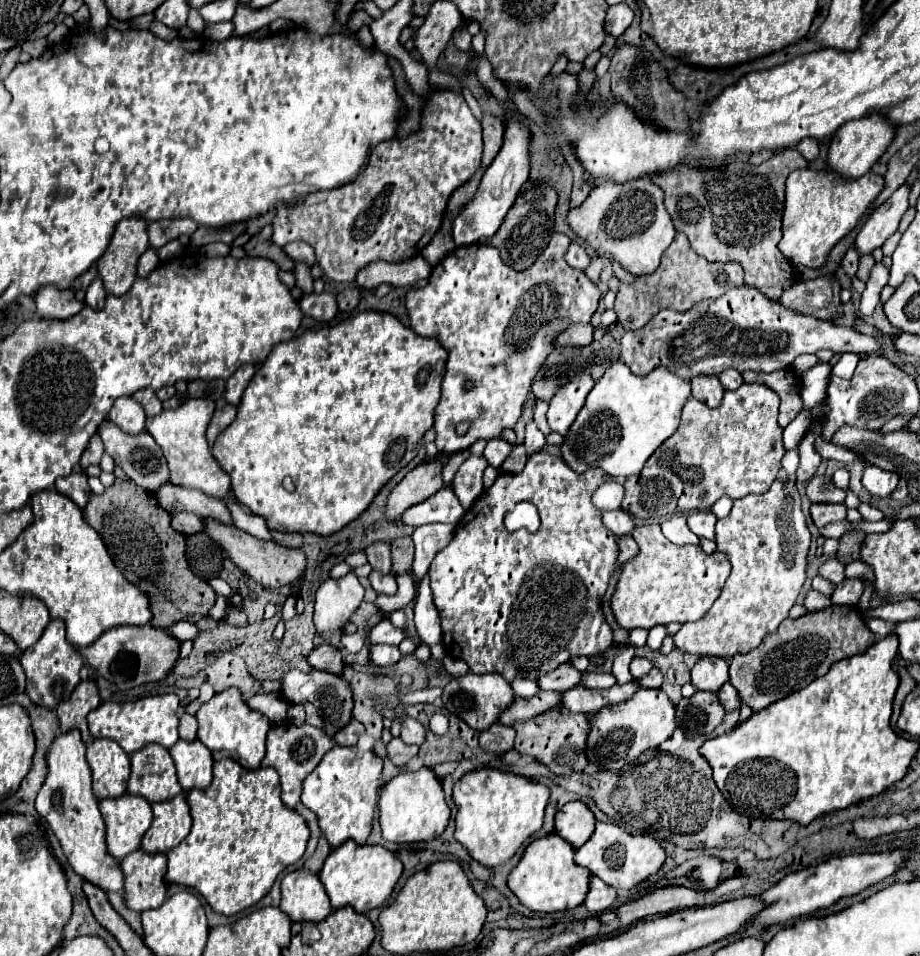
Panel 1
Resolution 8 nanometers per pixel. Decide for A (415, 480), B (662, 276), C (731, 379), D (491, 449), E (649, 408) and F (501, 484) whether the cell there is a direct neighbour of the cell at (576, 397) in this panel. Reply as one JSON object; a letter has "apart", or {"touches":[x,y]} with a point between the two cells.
{"A":"apart","B":"apart","C":"apart","D":"apart","E":{"touches":[580,410]},"F":"apart"}

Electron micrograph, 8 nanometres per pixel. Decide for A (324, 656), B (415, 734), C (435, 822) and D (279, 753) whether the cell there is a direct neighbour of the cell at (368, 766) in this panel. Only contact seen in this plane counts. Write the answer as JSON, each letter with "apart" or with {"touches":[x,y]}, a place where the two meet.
{"A":"apart","B":"apart","C":{"touches":[378,797]},"D":{"touches":[313,770]}}

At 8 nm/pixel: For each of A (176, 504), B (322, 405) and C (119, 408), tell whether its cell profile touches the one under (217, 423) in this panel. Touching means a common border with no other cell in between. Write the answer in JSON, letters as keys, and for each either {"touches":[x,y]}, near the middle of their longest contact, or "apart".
{"A":"apart","B":{"touches":[226,426]},"C":"apart"}

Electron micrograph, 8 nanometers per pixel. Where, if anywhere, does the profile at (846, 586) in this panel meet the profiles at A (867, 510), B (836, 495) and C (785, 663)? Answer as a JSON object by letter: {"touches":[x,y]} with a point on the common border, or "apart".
{"A":"apart","B":"apart","C":{"touches":[844,605]}}

